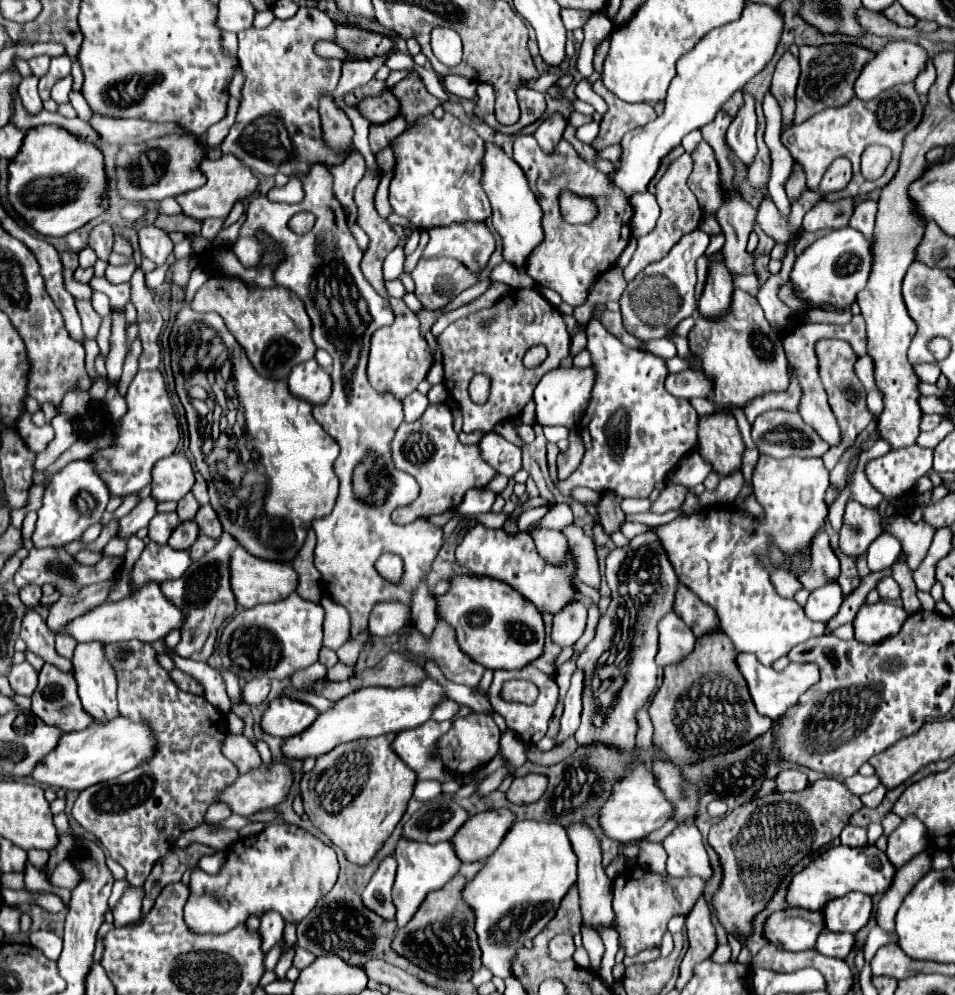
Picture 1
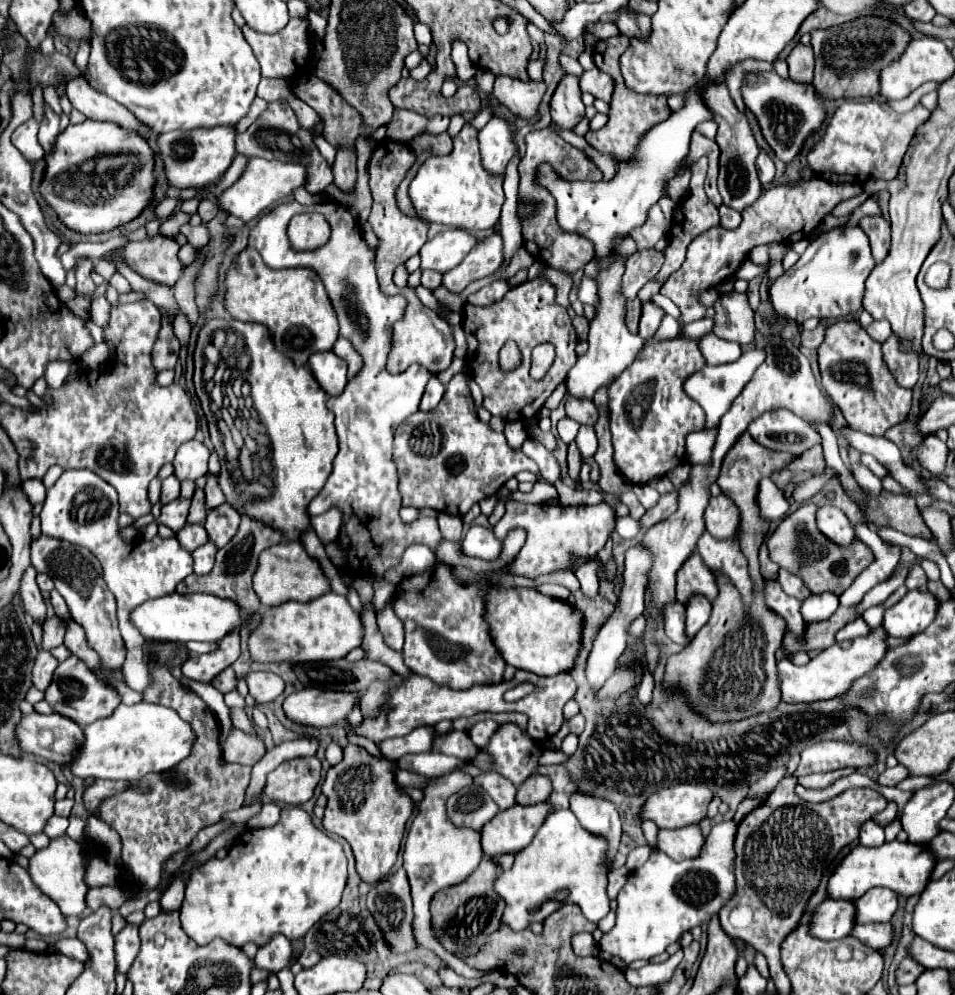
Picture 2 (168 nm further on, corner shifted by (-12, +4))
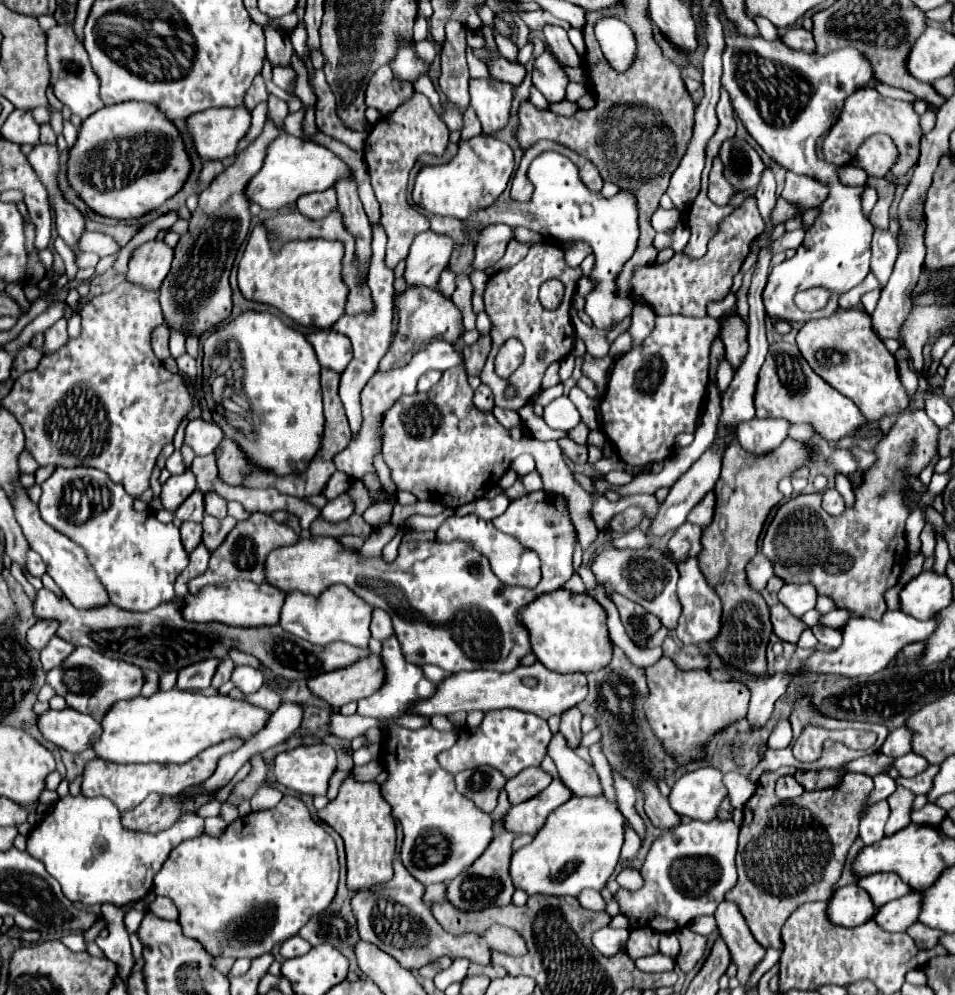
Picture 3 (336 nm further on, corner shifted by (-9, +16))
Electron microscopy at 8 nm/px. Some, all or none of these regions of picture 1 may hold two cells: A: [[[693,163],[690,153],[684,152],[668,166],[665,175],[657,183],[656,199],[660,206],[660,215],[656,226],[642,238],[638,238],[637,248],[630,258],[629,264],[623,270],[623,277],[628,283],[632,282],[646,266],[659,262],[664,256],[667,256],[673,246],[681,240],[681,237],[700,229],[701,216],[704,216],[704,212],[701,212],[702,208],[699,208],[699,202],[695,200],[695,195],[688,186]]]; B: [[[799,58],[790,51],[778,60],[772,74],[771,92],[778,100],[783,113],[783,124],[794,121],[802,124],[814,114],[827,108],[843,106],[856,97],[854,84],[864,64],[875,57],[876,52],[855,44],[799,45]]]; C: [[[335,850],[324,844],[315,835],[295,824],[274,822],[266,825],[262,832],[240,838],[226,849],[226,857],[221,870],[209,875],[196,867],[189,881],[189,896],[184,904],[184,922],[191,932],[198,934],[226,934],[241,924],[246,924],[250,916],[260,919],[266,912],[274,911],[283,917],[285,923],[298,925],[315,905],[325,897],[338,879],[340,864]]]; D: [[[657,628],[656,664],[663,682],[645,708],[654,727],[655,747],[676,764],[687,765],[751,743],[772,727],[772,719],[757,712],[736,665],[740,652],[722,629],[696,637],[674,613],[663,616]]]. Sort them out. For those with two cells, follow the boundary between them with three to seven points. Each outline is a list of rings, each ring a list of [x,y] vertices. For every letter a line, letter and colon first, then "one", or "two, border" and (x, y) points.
A: one
B: two, border (798, 58), (799, 77), (795, 87), (794, 120)
C: one
D: two, border (696, 637), (693, 650), (689, 654), (676, 663), (667, 665), (660, 671)

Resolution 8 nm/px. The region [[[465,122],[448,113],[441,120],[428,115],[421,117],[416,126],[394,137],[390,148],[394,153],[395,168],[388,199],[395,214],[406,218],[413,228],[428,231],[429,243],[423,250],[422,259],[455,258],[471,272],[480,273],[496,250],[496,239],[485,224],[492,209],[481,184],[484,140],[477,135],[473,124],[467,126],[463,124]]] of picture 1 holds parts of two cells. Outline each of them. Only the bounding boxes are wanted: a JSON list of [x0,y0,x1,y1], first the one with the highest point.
[[389,113,492,231],[422,222,496,272]]

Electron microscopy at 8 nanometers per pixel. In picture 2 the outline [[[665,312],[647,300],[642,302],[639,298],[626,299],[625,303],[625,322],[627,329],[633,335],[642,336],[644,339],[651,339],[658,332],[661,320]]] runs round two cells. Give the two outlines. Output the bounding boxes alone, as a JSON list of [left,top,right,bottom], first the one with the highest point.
[[625,297,642,335],[638,300,665,339]]

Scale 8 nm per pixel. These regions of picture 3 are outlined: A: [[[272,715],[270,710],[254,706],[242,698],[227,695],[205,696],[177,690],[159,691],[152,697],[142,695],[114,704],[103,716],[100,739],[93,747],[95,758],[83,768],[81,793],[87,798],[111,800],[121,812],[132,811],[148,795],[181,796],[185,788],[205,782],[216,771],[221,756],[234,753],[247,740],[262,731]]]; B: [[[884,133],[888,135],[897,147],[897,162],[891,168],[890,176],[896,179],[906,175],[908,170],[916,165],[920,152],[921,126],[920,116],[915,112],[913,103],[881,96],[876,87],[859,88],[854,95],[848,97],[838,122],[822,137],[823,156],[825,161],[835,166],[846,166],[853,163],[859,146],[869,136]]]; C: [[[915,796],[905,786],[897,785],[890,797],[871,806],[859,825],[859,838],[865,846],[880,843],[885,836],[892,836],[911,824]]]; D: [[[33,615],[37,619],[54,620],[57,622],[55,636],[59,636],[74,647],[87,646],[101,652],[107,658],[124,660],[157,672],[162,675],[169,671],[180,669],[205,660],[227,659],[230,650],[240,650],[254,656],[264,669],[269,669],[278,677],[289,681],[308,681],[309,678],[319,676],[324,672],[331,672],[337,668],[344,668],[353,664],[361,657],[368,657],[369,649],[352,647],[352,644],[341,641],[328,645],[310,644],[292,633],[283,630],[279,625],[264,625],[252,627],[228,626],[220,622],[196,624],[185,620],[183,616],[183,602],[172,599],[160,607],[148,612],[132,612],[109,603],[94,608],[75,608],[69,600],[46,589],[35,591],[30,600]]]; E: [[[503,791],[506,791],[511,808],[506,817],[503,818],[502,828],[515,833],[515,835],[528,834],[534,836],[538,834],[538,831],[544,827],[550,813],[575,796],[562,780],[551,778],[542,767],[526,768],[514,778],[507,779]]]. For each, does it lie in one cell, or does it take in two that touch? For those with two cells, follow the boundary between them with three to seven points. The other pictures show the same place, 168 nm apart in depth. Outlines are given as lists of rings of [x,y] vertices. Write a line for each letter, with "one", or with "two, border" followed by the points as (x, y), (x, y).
A: two, border (243, 742), (238, 738), (225, 739), (182, 763), (118, 763), (95, 757)
B: one
C: two, border (887, 799), (889, 814), (884, 824), (885, 835)
D: one
E: two, border (552, 778), (538, 793), (511, 807)

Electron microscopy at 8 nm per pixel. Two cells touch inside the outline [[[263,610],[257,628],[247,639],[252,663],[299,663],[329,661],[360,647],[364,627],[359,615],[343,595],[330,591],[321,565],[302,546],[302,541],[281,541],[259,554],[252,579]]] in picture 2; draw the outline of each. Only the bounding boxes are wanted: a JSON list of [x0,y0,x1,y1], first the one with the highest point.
[[252,541,330,608],[247,592,364,663]]

